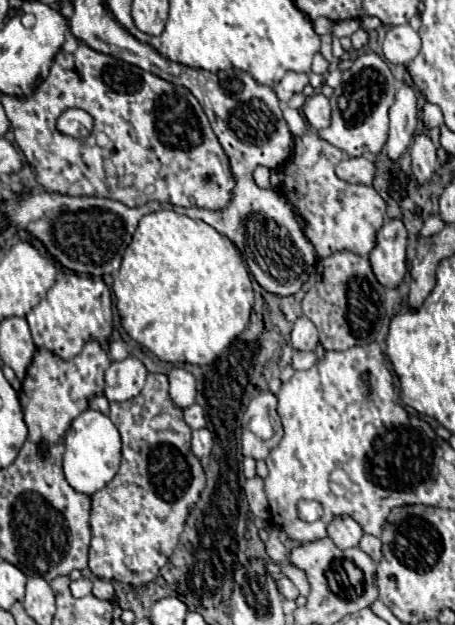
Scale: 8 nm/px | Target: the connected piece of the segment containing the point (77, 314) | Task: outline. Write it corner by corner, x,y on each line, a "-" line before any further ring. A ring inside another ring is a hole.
67,270
59,276
47,296
26,316
35,346
47,346
61,358
73,358
83,348
83,342
95,338
105,344
113,330
111,292
99,278
77,276

